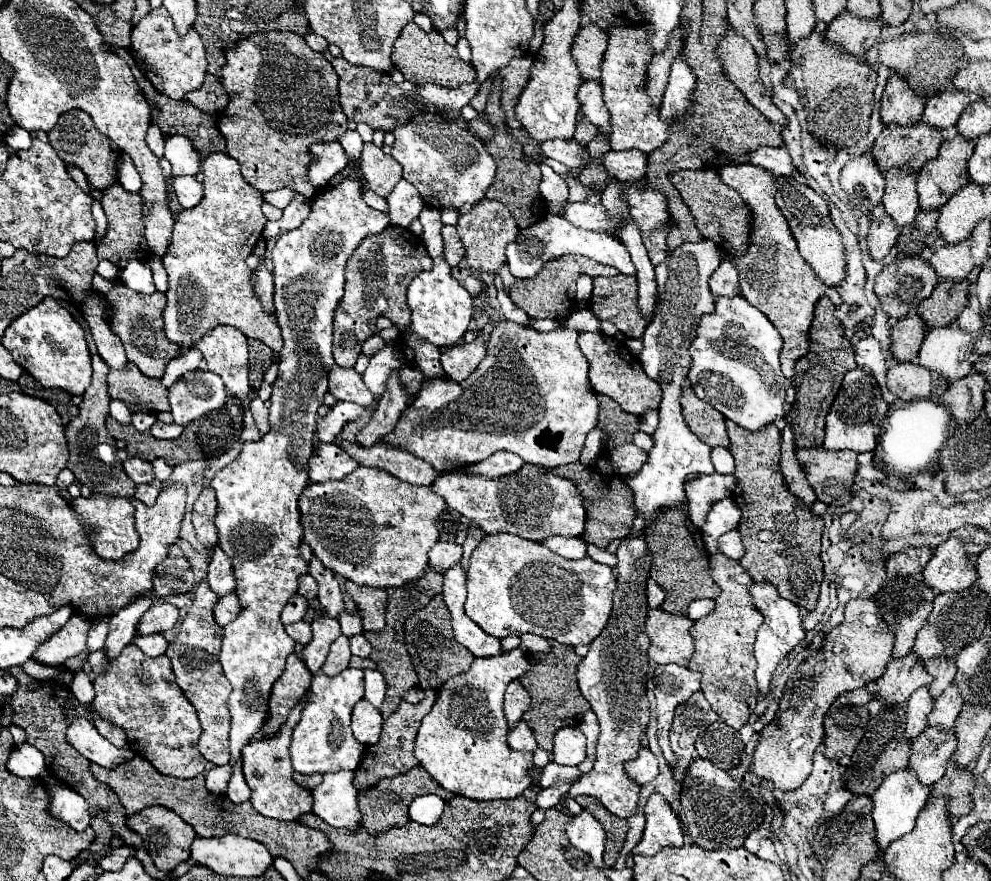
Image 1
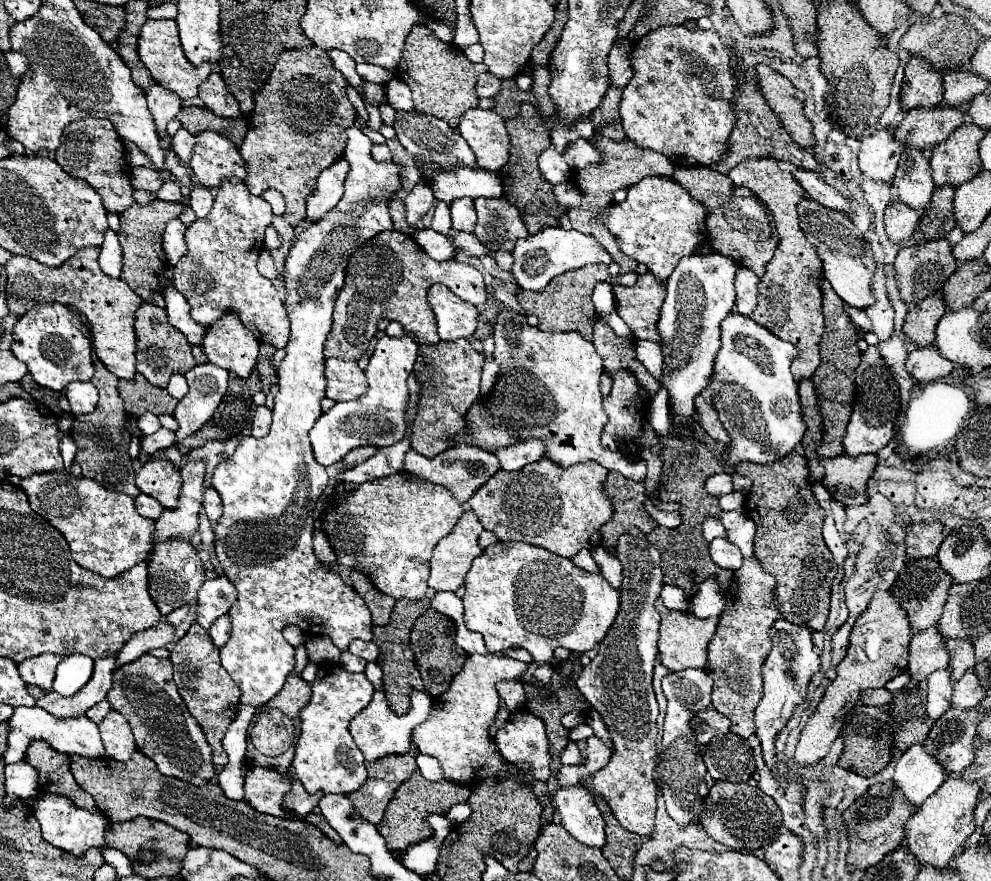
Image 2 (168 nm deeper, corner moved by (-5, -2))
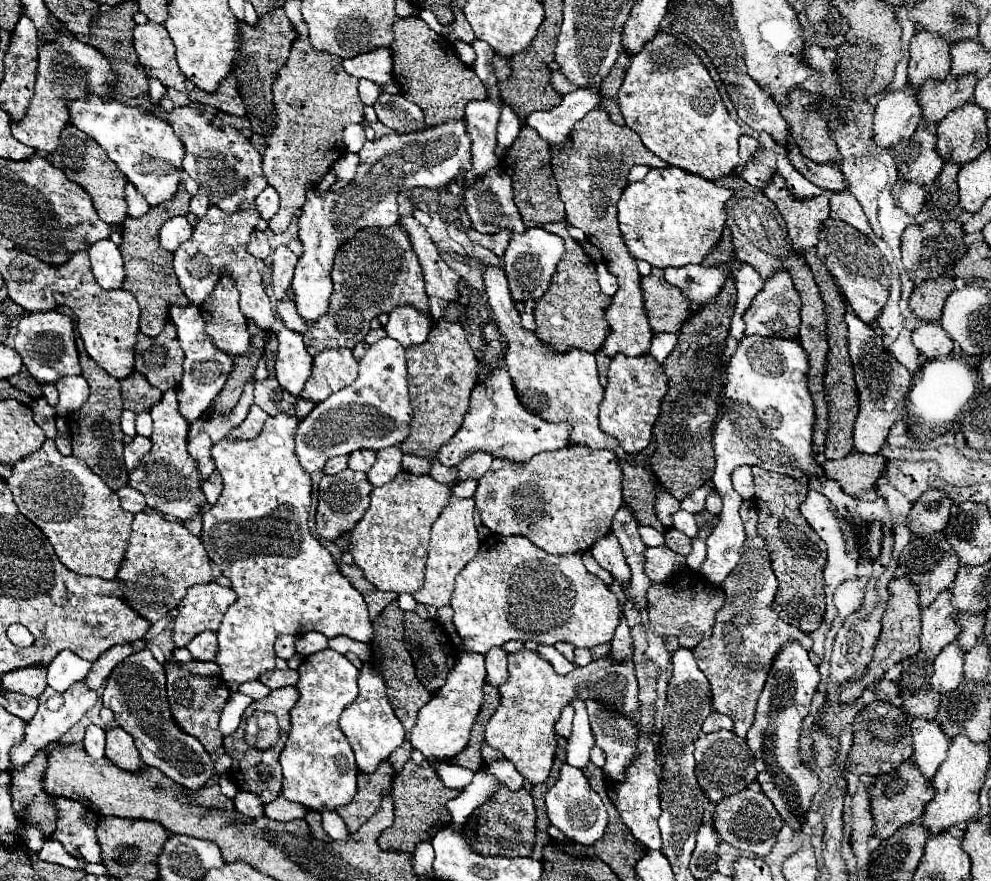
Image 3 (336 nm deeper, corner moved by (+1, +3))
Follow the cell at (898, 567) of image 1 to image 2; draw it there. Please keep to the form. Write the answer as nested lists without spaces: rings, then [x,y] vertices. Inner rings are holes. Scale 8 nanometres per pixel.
[[[914,524],[906,536],[906,558],[920,560],[936,556],[940,544],[944,542],[944,528],[942,524]]]

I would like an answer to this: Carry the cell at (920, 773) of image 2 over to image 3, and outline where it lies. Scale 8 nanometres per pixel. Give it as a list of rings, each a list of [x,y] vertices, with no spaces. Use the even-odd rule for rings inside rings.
[[[926,717],[912,719],[912,739],[914,739],[912,761],[918,765],[922,775],[926,775],[926,779],[932,779],[940,763],[948,755],[950,739],[946,737],[936,719]]]

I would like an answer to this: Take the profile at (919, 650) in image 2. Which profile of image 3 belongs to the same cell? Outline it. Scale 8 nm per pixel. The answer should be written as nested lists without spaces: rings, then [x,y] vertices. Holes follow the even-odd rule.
[[[950,589],[942,591],[936,601],[922,611],[922,651],[928,659],[934,659],[942,647],[952,643],[958,633],[960,625],[956,621],[958,611],[950,603]]]

